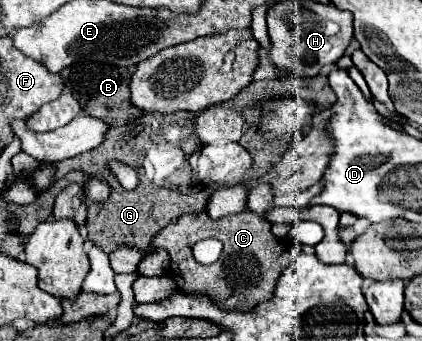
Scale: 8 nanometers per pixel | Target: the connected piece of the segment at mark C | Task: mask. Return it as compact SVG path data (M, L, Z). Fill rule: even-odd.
M205 211L183 215L177 223L167 225L163 231L155 235L153 247L163 247L169 251L171 255L169 275L175 279L177 287L183 293L199 291L199 295L207 295L223 311L241 311L241 313L249 313L259 303L273 297L273 287L277 285L281 271L299 255L297 245L283 247L283 243L271 233L271 225L257 219L257 215L253 215L251 211L227 215L225 219L217 219L217 221L213 221ZM207 237L219 239L223 243L223 253L219 261L215 261L213 265L199 265L193 259L191 249L197 241ZM193 285L197 285L197 289Z

